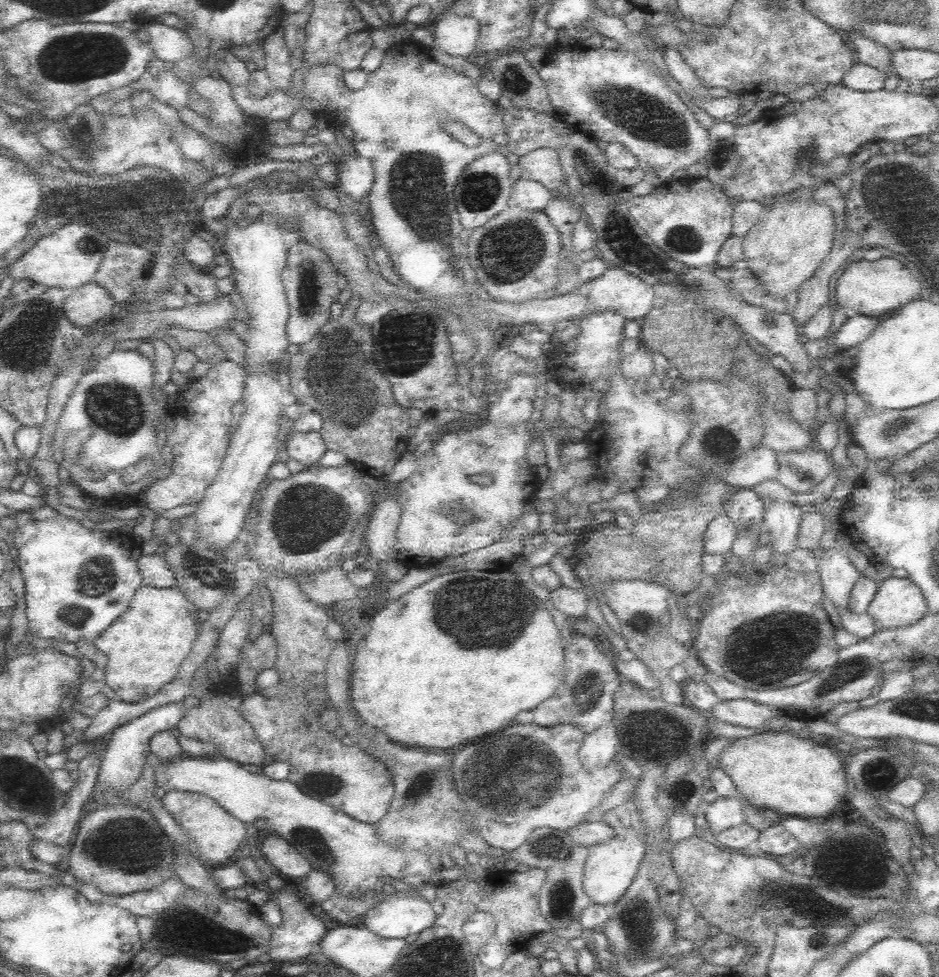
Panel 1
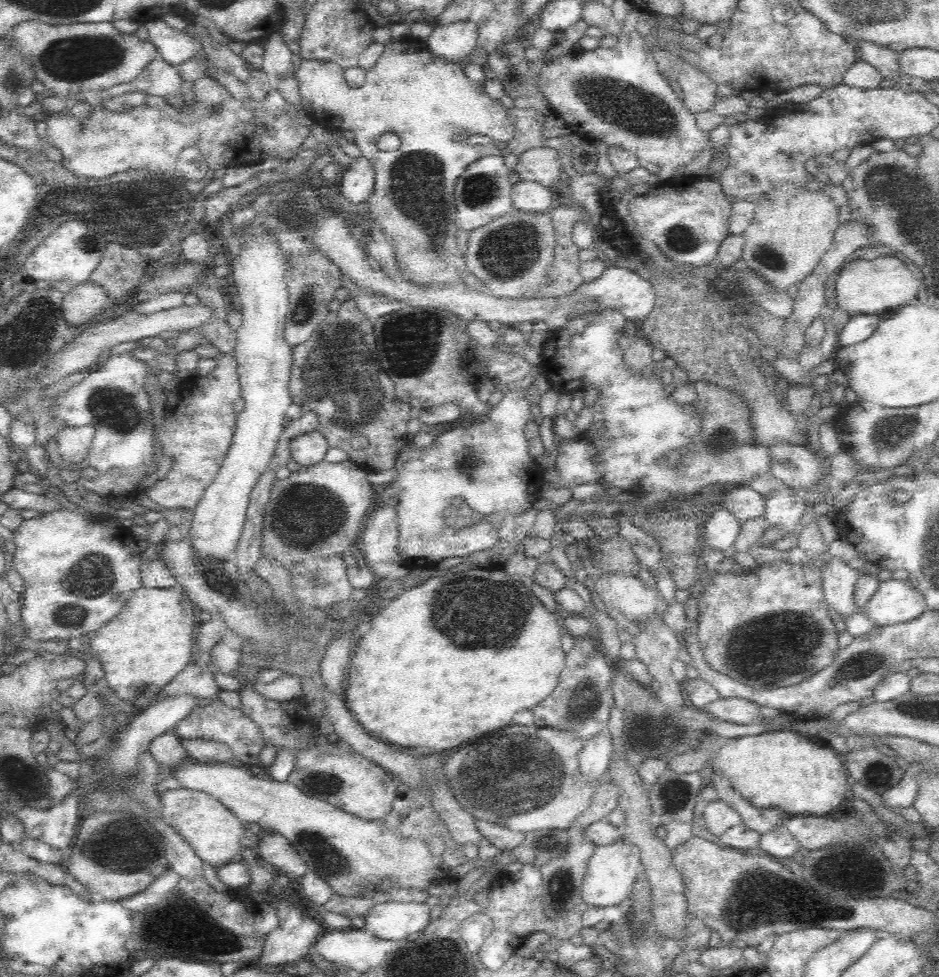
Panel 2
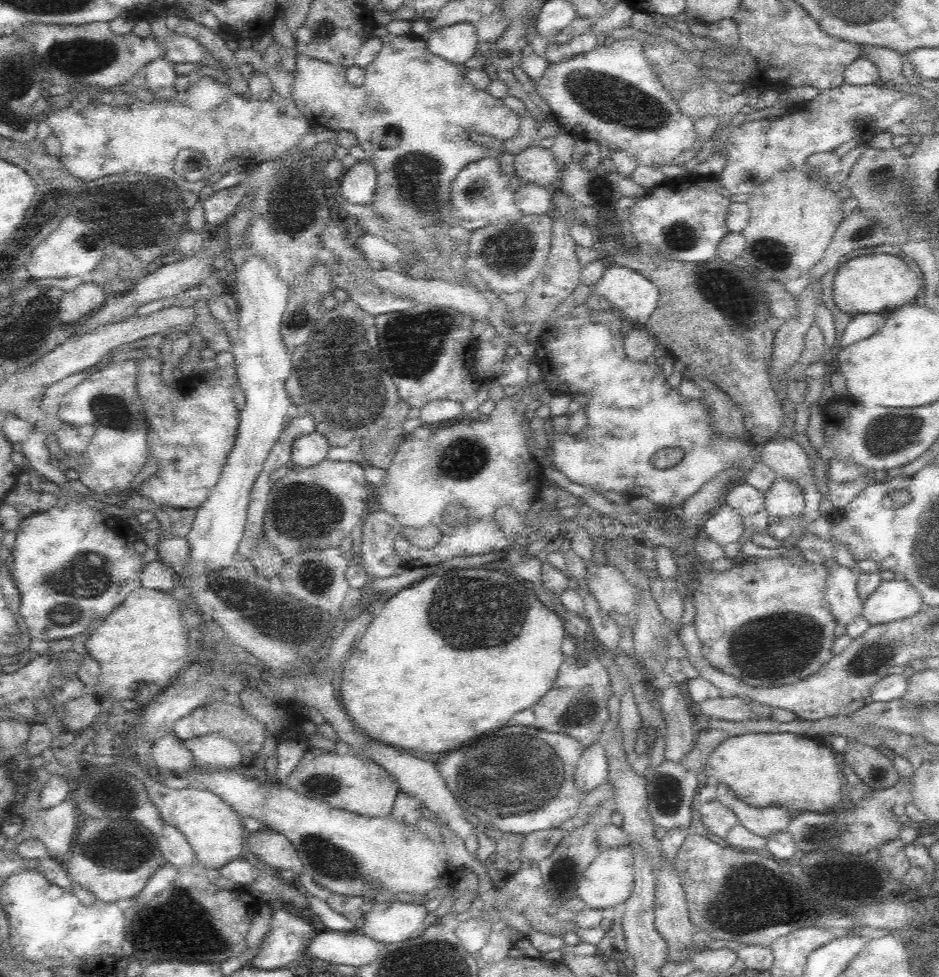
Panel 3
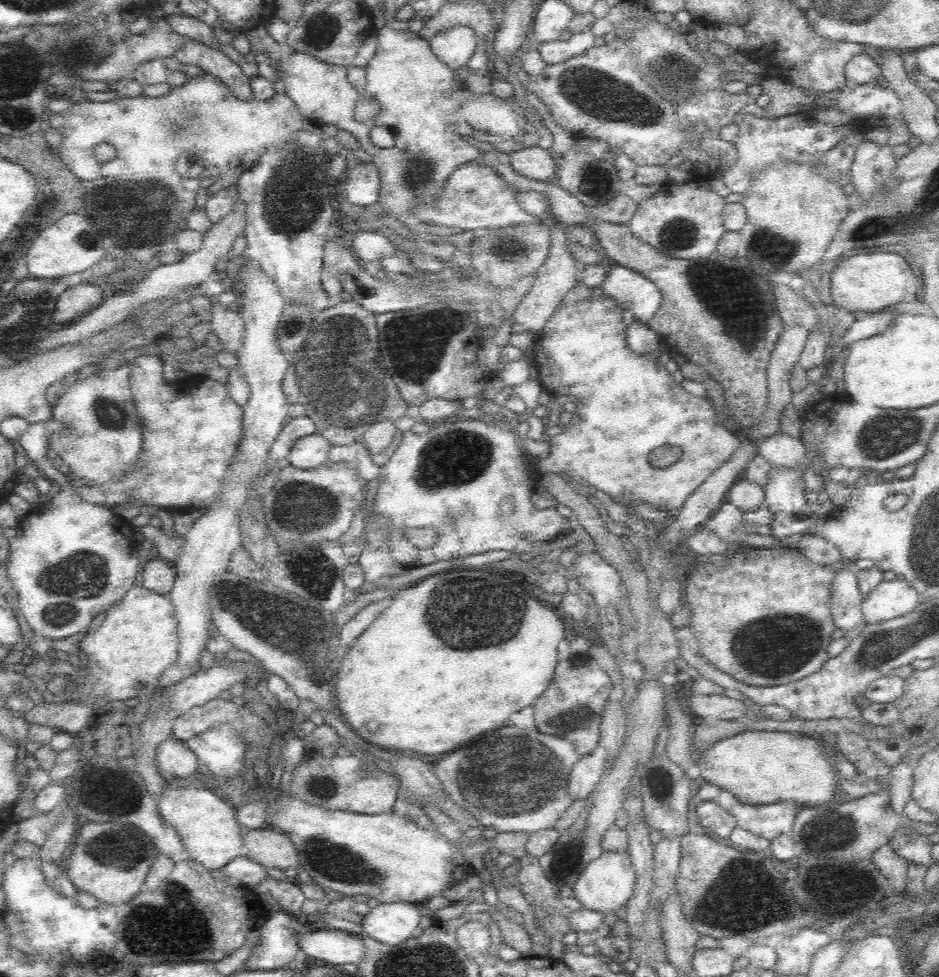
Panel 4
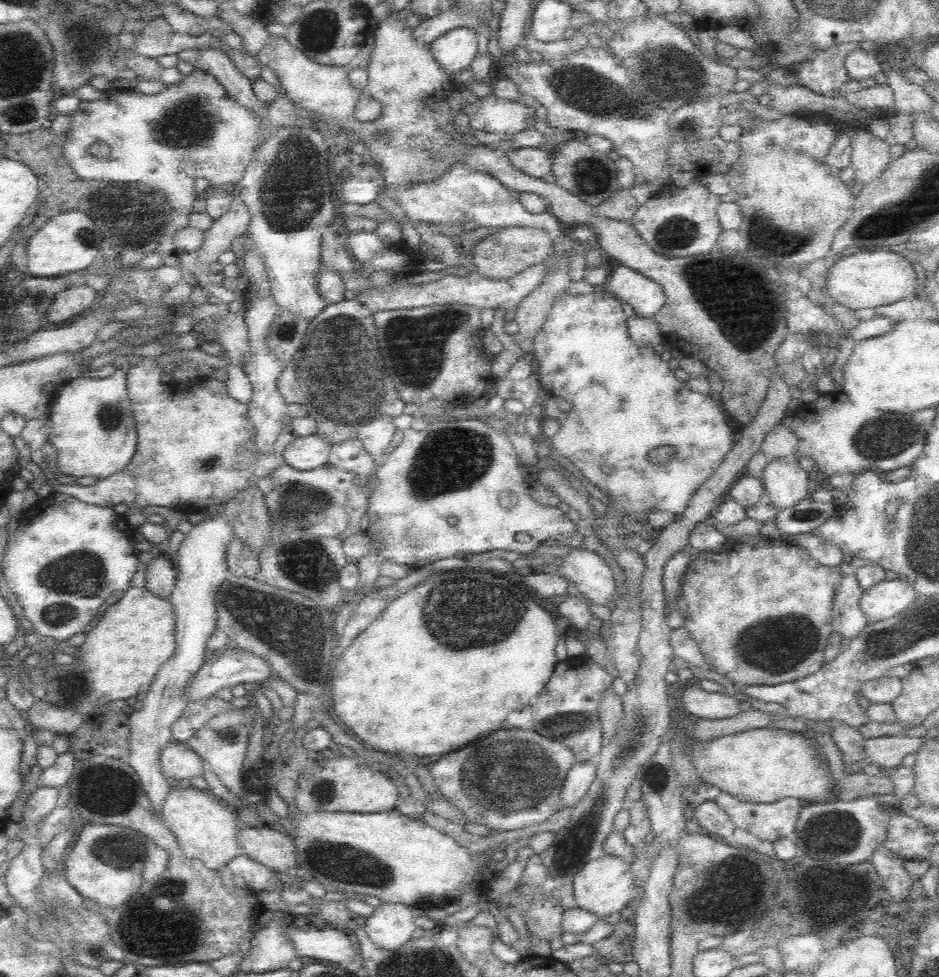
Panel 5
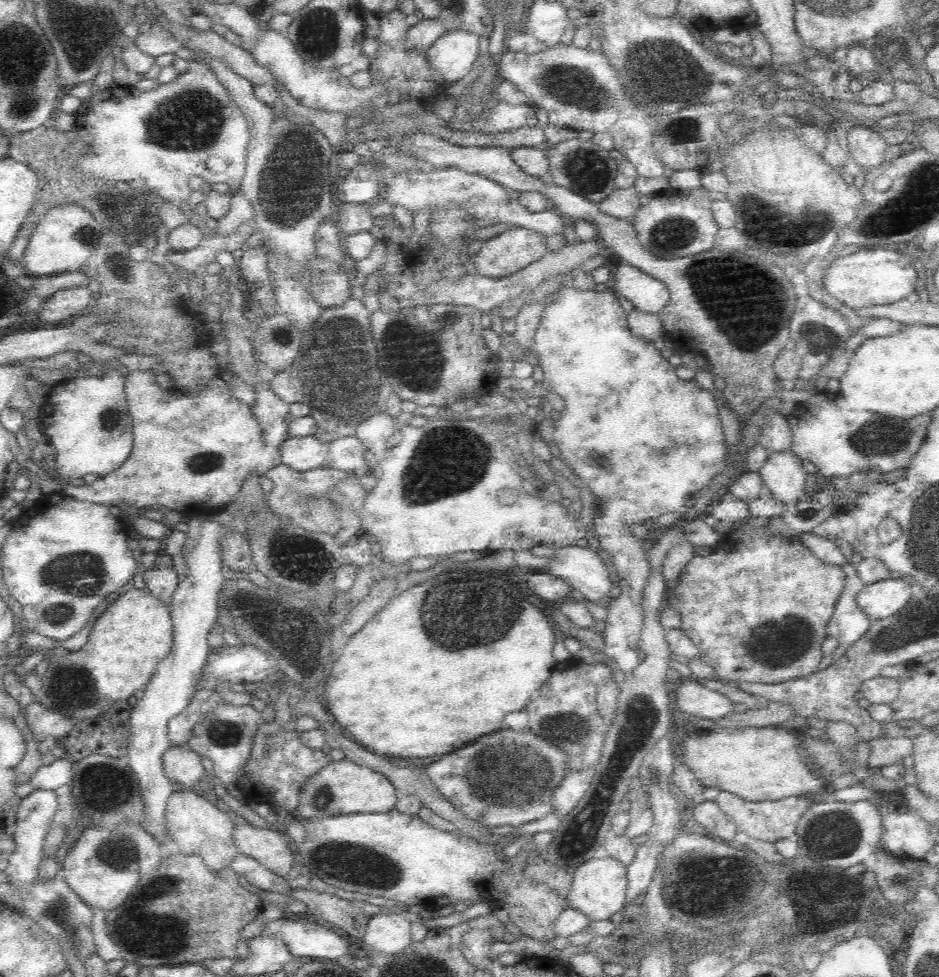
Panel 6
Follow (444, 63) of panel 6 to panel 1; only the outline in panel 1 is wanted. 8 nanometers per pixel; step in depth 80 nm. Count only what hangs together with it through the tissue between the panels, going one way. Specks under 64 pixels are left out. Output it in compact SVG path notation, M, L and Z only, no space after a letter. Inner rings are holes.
M444 13L432 24L432 50L442 50L452 56L471 55L477 51L480 23L466 15Z

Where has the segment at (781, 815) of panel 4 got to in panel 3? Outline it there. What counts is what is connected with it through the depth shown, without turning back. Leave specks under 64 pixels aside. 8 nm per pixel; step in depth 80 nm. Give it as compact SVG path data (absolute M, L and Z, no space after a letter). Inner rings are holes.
M716 784L718 793L716 801L730 808L738 817L739 823L750 832L764 836L786 831L792 816L792 808L787 806L765 806L764 808L750 807L743 802L726 784Z

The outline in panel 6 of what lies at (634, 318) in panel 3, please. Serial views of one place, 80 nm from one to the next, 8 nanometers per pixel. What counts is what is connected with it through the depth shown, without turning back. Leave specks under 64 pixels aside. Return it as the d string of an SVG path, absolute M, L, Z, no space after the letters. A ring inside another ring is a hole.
M627 263L616 268L613 290L628 299L634 309L644 313L660 313L670 300L668 286Z

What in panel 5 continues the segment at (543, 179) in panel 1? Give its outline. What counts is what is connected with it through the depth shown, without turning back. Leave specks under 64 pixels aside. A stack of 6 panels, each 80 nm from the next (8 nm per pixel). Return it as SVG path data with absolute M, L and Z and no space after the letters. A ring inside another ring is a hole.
M504 145L503 148L509 156L510 162L522 172L541 179L547 174L551 174L552 156L549 148L524 147L516 149L508 145Z

